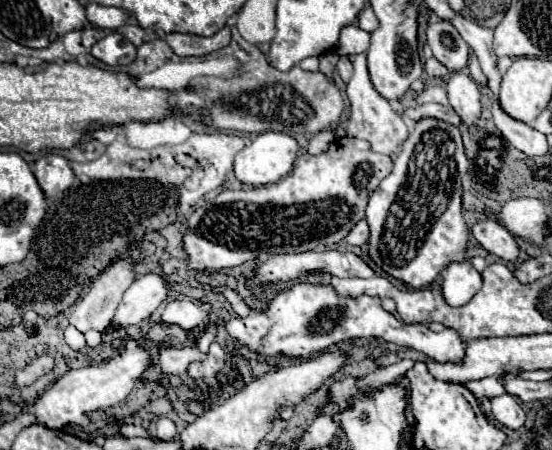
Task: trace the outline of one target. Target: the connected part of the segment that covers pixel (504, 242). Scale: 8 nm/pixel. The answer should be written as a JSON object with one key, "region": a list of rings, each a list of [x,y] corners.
{"region":[[[492,219],[480,221],[472,227],[472,233],[480,241],[480,245],[486,251],[490,251],[492,255],[498,255],[498,257],[502,257],[504,261],[510,261],[510,263],[514,263],[518,259],[520,249],[518,249],[516,239],[508,233],[506,227],[498,225],[496,221],[492,221]]]}

